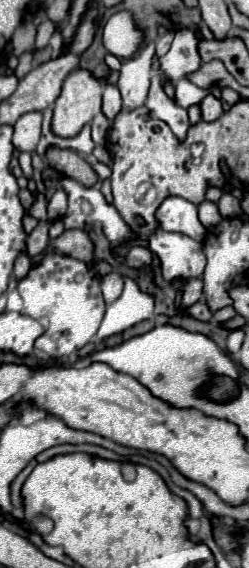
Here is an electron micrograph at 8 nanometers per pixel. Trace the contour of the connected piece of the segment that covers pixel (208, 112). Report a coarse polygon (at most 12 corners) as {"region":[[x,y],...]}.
{"region":[[212,93],[200,101],[202,121],[216,121],[224,113]]}

